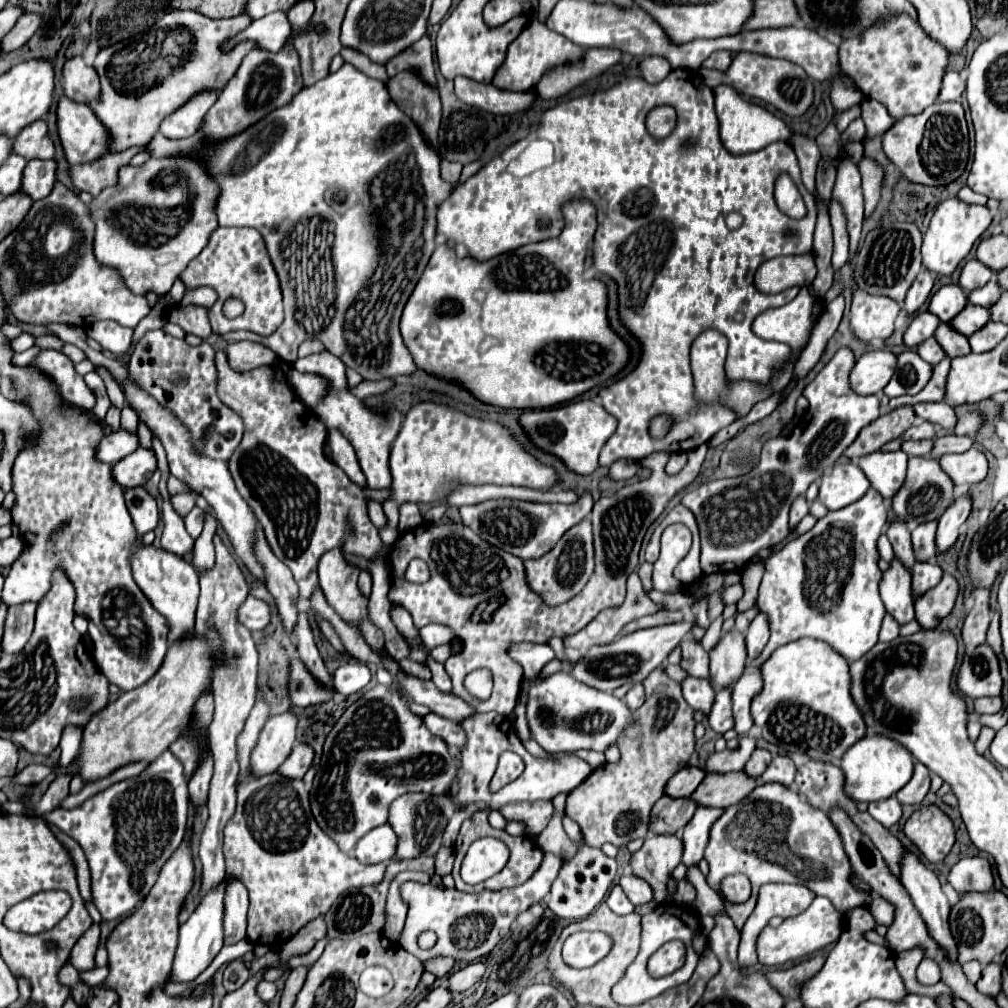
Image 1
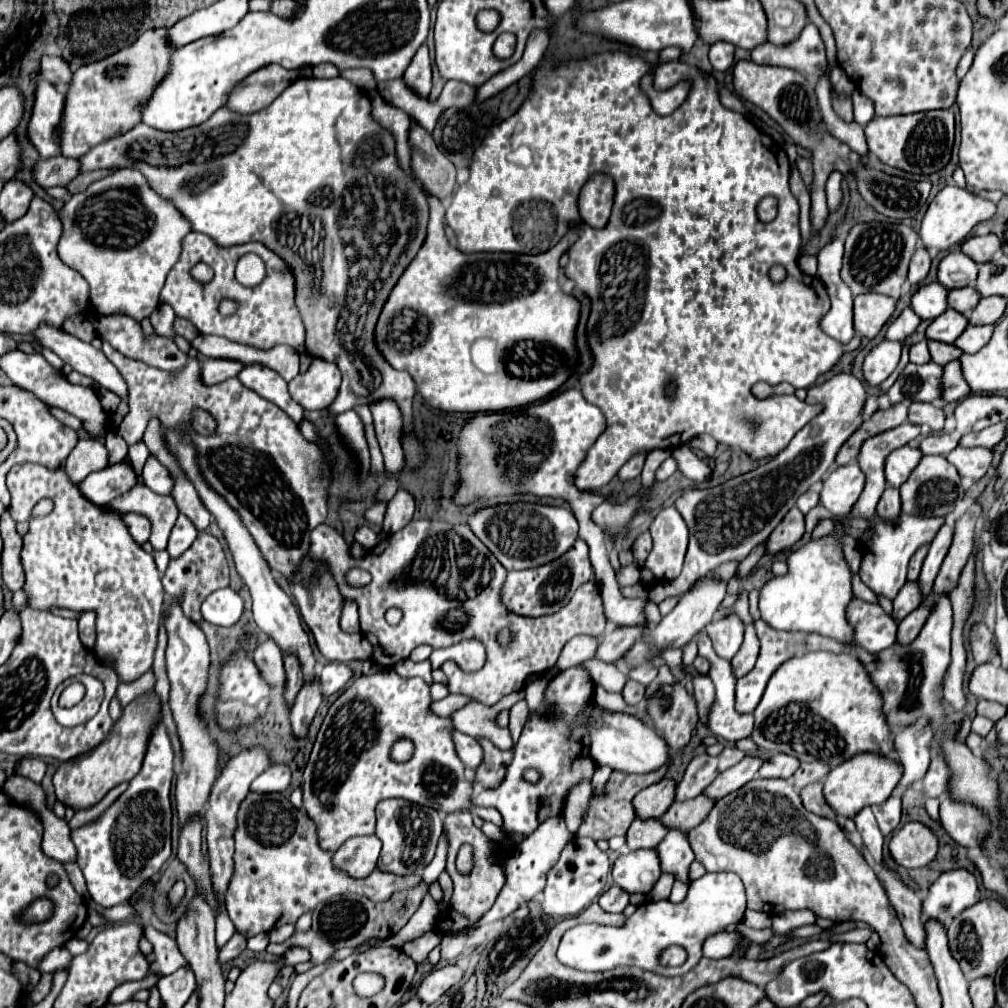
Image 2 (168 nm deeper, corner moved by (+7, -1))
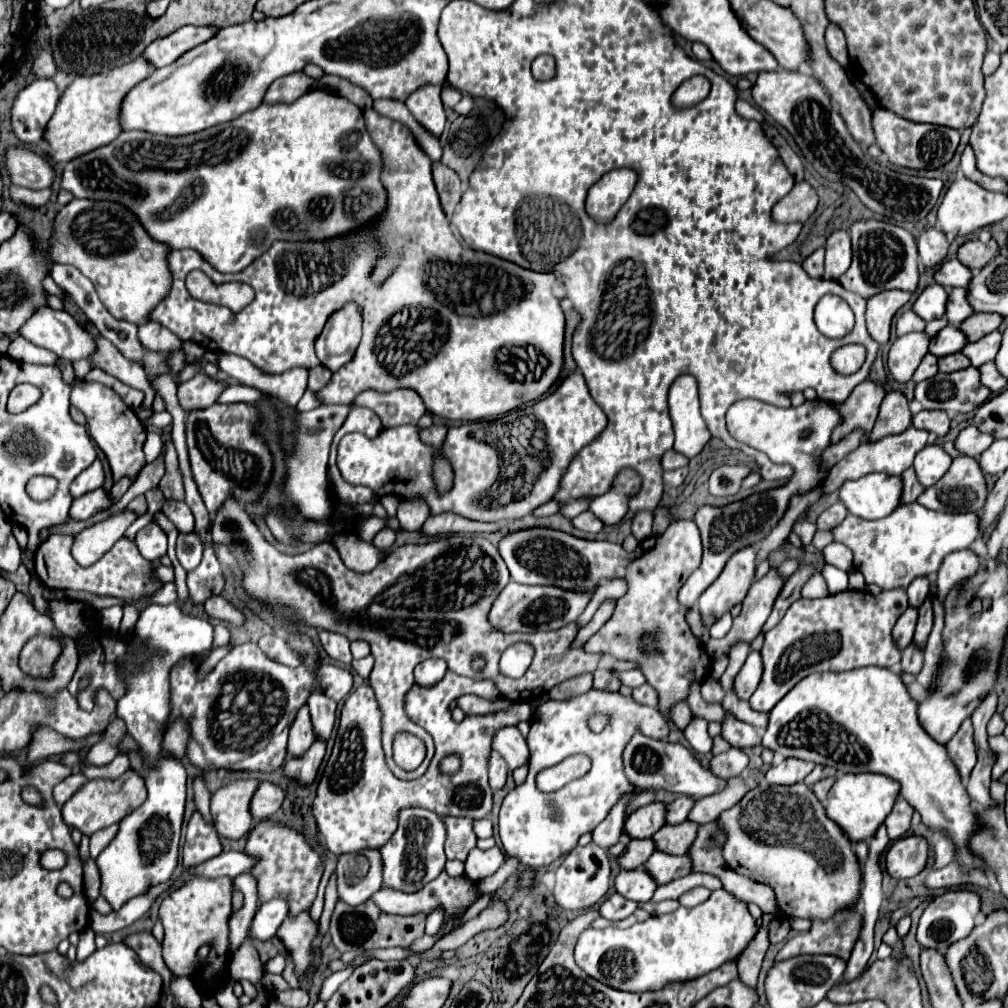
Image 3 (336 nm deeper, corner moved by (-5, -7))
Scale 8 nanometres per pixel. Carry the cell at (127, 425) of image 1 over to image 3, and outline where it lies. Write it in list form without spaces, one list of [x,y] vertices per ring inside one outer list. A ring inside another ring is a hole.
[[[166,499],[162,511],[175,524],[179,532],[189,533],[193,531],[195,519],[185,501]]]

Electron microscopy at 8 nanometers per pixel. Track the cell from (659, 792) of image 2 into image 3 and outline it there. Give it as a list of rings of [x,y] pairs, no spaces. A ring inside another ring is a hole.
[[[652,802],[644,808],[638,808],[626,818],[624,834],[632,840],[652,838],[652,834],[664,826],[664,814],[666,814],[666,808],[660,802]]]

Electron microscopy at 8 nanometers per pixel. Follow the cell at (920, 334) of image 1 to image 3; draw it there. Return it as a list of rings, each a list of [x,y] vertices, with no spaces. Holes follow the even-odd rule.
[[[906,310],[906,312],[900,312],[898,318],[896,318],[896,332],[898,336],[902,334],[908,334],[908,332],[916,332],[916,330],[924,330],[926,322],[914,314],[912,310]]]

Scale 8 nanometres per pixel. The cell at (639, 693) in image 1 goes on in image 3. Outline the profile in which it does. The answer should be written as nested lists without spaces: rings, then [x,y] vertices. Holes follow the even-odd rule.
[[[642,684],[640,688],[634,688],[634,690],[632,690],[632,698],[634,698],[638,704],[646,704],[646,706],[658,708],[658,696],[656,696],[656,690],[650,688],[648,684]]]

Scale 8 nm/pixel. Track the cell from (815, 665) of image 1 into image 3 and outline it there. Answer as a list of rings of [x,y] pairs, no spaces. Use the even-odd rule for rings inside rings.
[[[858,668],[852,672],[822,672],[806,676],[800,684],[796,684],[770,712],[770,724],[764,732],[764,746],[780,752],[784,758],[802,758],[816,764],[828,764],[840,770],[840,774],[858,774],[858,772],[876,772],[884,774],[900,784],[900,796],[920,814],[922,824],[932,830],[944,830],[956,848],[958,866],[968,872],[982,866],[982,860],[970,850],[970,838],[980,830],[982,822],[978,818],[976,808],[972,806],[972,798],[968,796],[964,784],[960,782],[958,768],[944,744],[932,740],[928,732],[918,722],[916,716],[918,704],[908,694],[900,674],[888,668]]]

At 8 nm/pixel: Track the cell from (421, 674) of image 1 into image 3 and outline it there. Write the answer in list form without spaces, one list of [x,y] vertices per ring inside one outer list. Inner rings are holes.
[[[452,670],[446,672],[444,680],[424,690],[414,684],[406,694],[406,714],[422,726],[436,744],[436,754],[424,776],[418,780],[396,778],[386,762],[380,744],[380,708],[374,698],[374,690],[368,684],[358,686],[342,706],[340,728],[332,756],[318,782],[318,794],[314,800],[314,818],[324,844],[334,854],[358,852],[364,848],[380,848],[396,832],[396,816],[404,808],[428,808],[438,816],[468,816],[486,818],[492,810],[492,790],[488,786],[488,752],[492,750],[492,736],[496,728],[516,726],[522,720],[532,720],[532,706],[518,702],[510,710],[502,710],[486,716],[466,716],[464,722],[456,724],[450,716],[448,704],[464,694],[476,694],[486,700],[500,698],[500,692],[492,680],[472,680],[456,676]],[[458,754],[462,768],[454,776],[446,776],[438,770],[444,756]]]

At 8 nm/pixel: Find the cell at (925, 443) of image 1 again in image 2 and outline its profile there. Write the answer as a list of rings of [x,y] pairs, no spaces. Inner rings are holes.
[[[930,434],[930,436],[922,438],[918,450],[922,454],[940,454],[940,456],[946,456],[956,446],[958,446],[958,436],[956,434]]]

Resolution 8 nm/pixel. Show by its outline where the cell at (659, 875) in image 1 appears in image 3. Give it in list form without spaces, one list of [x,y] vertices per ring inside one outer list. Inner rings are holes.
[[[622,870],[614,878],[614,888],[628,900],[650,902],[656,890],[656,882],[644,870]]]

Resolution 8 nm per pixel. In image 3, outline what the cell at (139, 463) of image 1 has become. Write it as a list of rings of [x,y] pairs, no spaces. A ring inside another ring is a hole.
[[[98,488],[98,490],[88,492],[86,496],[80,496],[80,498],[72,500],[72,508],[70,508],[68,516],[72,520],[88,520],[98,512],[108,510],[110,506],[112,506],[110,496],[102,488]]]

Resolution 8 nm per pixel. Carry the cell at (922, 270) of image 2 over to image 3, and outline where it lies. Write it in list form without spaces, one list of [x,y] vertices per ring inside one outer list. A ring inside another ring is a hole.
[[[928,228],[920,234],[918,238],[918,252],[922,258],[922,264],[928,268],[934,268],[936,264],[940,264],[946,258],[948,252],[948,238],[944,232],[940,232],[938,228]]]

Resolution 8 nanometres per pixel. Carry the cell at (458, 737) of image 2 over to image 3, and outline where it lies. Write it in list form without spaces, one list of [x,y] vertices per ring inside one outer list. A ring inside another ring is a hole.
[[[498,752],[490,754],[490,766],[488,766],[488,774],[490,774],[490,786],[492,790],[500,790],[506,784],[508,778],[508,764],[504,762],[504,758]]]

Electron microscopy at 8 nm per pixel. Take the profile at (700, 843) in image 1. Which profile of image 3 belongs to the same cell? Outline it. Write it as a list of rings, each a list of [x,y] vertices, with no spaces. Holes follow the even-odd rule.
[[[654,852],[642,866],[656,884],[668,884],[676,878],[682,878],[690,874],[690,858],[684,856],[670,856],[664,852]]]

